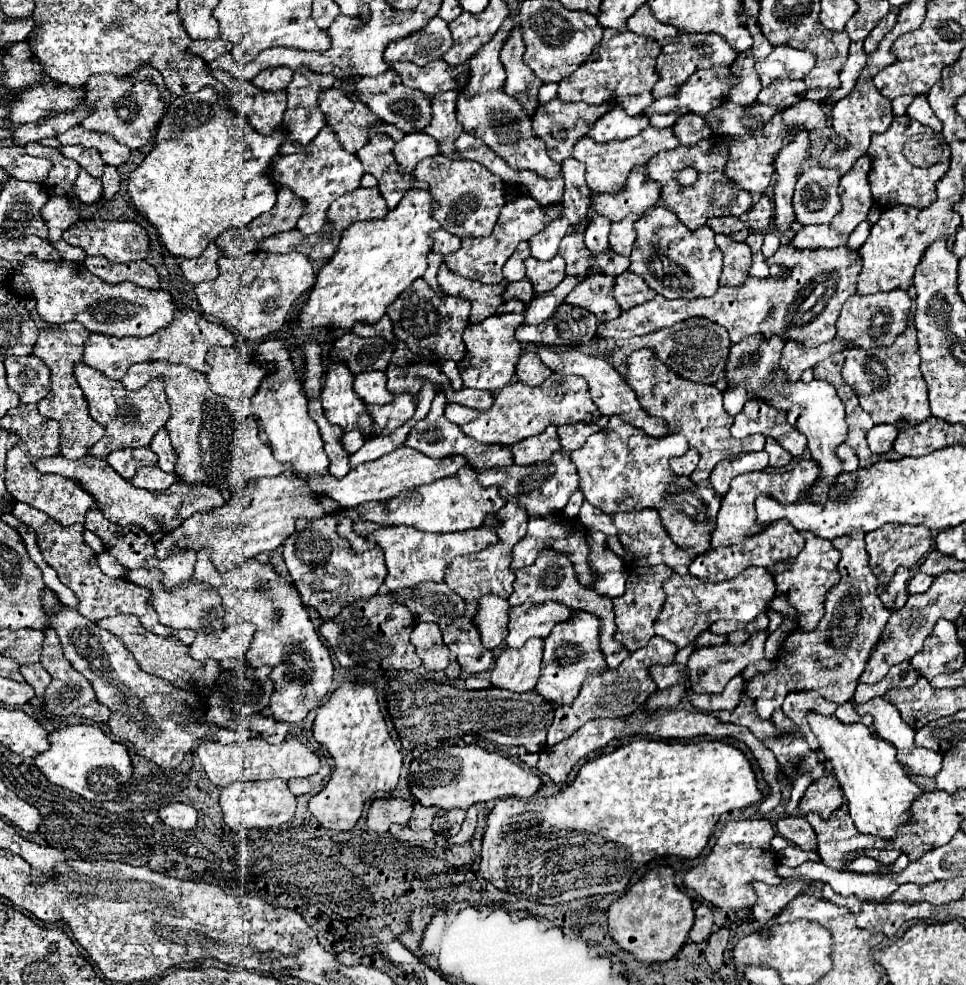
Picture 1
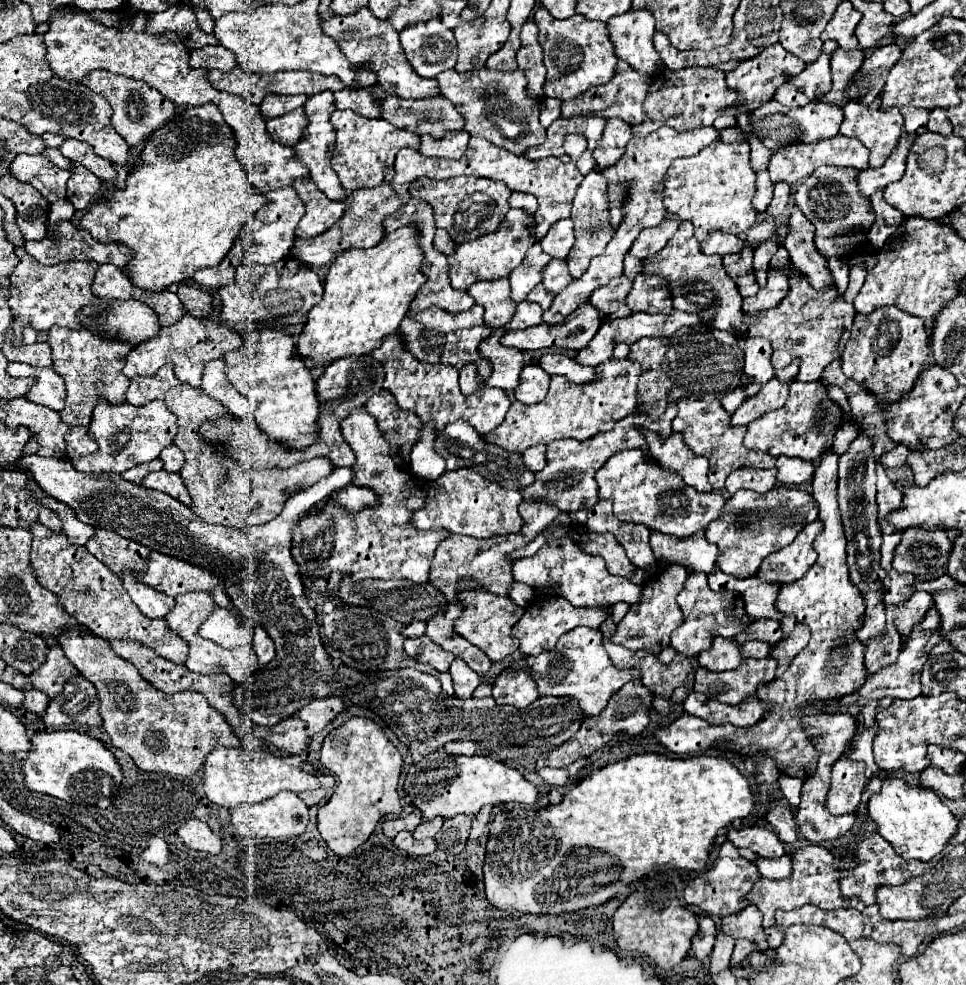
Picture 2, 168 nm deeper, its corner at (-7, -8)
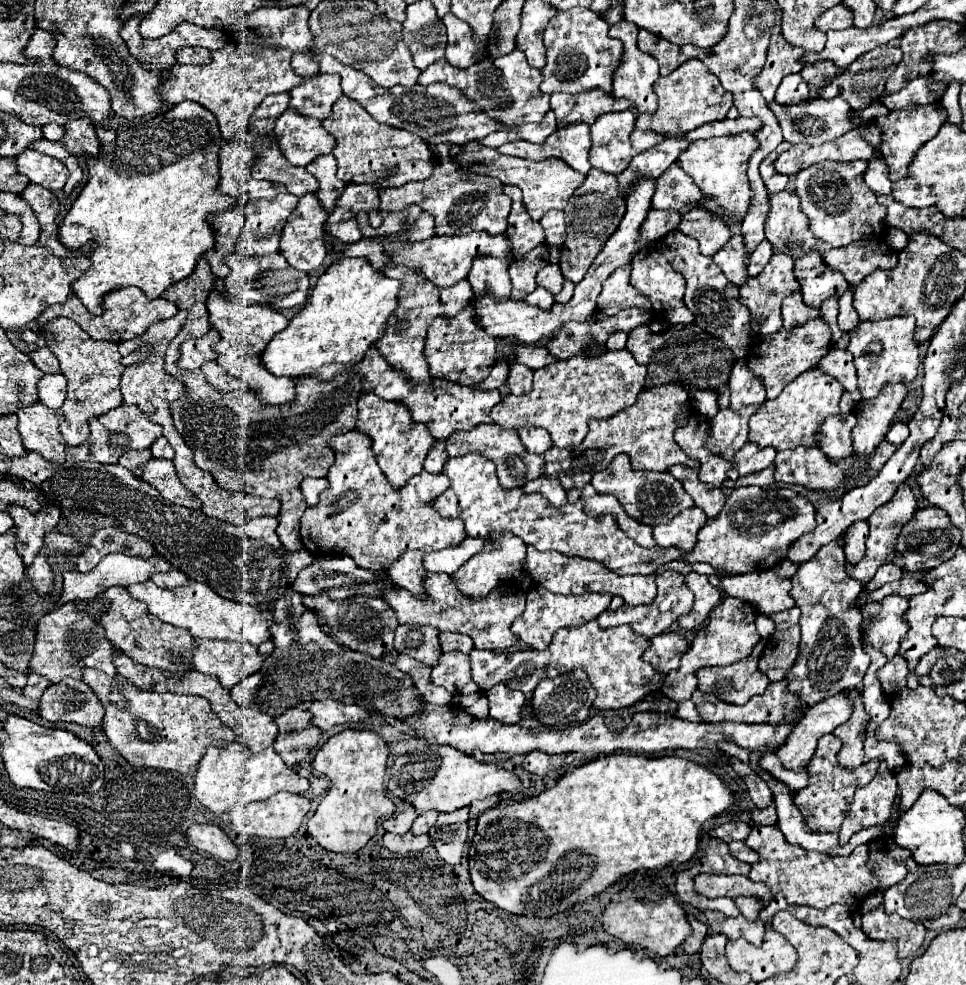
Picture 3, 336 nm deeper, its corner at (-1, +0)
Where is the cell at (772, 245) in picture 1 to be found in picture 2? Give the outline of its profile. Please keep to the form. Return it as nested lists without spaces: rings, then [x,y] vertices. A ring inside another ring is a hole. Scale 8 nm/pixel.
[[[781,246],[770,260],[770,272],[768,272],[766,286],[760,288],[756,296],[750,296],[744,300],[744,304],[742,304],[744,314],[758,316],[758,312],[776,308],[784,300],[784,296],[790,290],[788,268],[790,268],[789,253],[784,246]]]

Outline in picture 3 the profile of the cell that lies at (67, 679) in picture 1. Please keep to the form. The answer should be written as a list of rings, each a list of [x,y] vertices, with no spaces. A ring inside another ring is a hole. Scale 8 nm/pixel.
[[[66,680],[52,684],[40,698],[38,714],[50,722],[76,722],[82,726],[100,726],[104,708],[86,682]]]

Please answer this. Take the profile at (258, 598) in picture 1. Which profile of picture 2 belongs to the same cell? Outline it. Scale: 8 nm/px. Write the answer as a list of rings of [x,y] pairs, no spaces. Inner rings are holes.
[[[332,696],[324,700],[312,700],[298,712],[298,718],[308,724],[306,728],[310,734],[316,734],[324,730],[332,720],[336,720],[342,712],[344,712],[344,702],[338,696]]]

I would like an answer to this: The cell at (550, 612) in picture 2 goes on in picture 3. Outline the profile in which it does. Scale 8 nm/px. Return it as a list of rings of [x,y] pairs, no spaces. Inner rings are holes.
[[[532,588],[526,596],[526,610],[512,622],[512,632],[530,648],[536,650],[544,650],[554,632],[566,626],[582,626],[590,620],[594,620],[598,614],[602,614],[608,604],[610,604],[612,596],[610,594],[580,594],[580,596],[564,596],[564,594],[552,594],[544,588]]]

